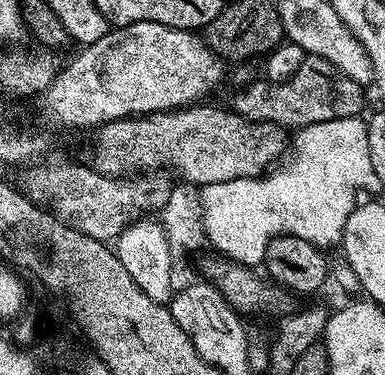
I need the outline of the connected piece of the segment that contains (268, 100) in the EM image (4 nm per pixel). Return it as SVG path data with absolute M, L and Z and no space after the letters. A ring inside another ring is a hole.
M307 56L304 62L300 62L300 70L296 70L296 74L292 74L292 78L279 84L272 84L265 78L259 78L255 84L248 85L243 92L236 93L232 108L246 120L255 120L260 124L275 124L277 128L287 130L297 130L307 128L309 124L316 122L328 122L336 118L359 115L363 111L361 109L362 92L364 92L363 85L357 84L355 80L348 78L340 70L336 70L336 66L332 66L332 62L319 56Z

